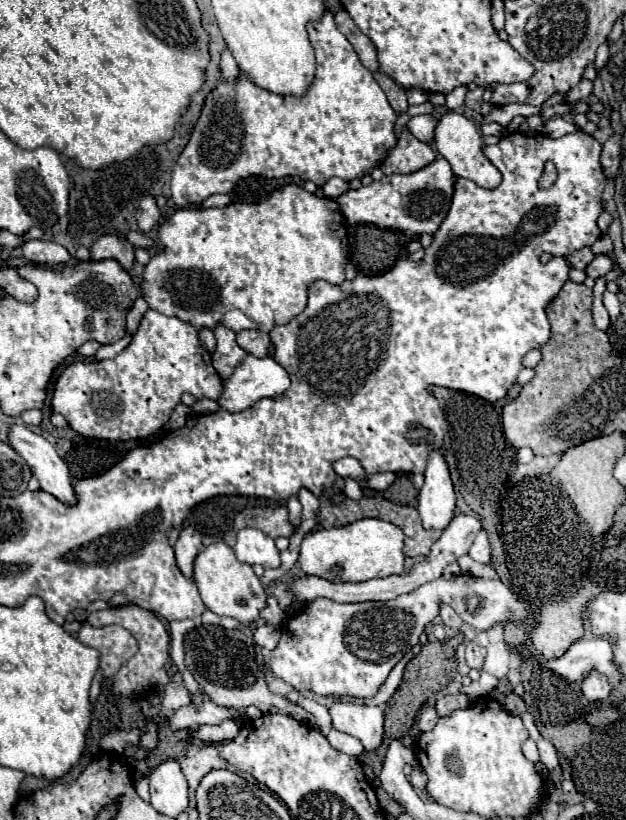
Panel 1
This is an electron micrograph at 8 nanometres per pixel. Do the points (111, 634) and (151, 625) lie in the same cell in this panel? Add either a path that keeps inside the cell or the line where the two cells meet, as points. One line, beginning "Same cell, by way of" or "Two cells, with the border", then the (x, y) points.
Two cells, with the border (87, 622), (92, 627), (121, 625), (128, 629), (138, 640), (138, 652), (123, 667), (120, 667), (114, 678), (110, 680)

